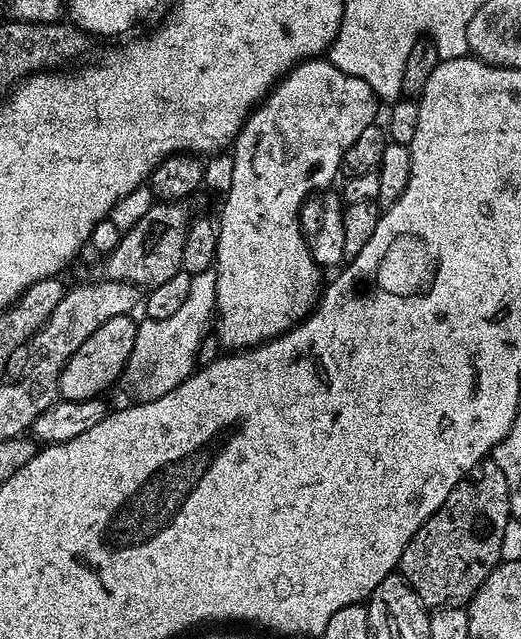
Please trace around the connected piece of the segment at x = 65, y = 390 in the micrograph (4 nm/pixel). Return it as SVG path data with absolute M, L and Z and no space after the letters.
M121 314L112 316L112 320L104 320L104 324L100 324L100 328L96 328L96 332L72 352L68 364L64 364L60 372L58 392L61 400L88 400L105 395L105 390L125 375L138 331L138 322L132 319L130 314Z

